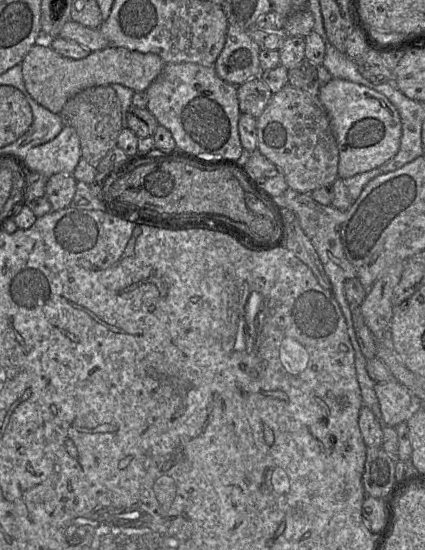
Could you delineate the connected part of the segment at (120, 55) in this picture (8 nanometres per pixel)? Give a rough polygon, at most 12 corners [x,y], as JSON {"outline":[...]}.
{"outline":[[35,44],[21,65],[30,96],[59,114],[116,83],[146,91],[165,62],[116,46],[82,59]]}

